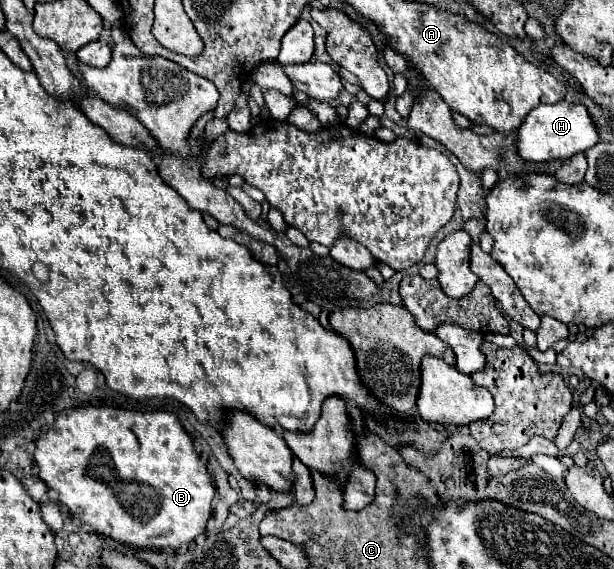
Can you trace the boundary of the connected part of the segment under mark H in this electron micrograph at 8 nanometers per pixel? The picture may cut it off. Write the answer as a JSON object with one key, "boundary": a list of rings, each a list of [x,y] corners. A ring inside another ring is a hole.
{"boundary":[[[558,101],[552,105],[538,105],[532,109],[522,125],[516,129],[516,151],[524,161],[544,163],[550,159],[564,161],[580,151],[590,149],[598,143],[598,131],[588,115],[588,109],[580,103]]]}

